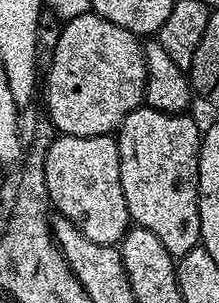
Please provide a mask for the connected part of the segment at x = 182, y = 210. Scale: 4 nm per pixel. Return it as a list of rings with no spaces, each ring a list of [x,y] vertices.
[[[141,105],[136,107],[128,114],[127,117],[123,121],[120,122],[120,126],[118,128],[118,134],[115,136],[116,144],[118,145],[118,153],[120,154],[120,176],[122,177],[122,193],[126,197],[126,205],[128,206],[128,217],[129,220],[135,226],[145,227],[146,229],[150,229],[150,233],[154,233],[154,237],[158,237],[158,241],[162,241],[162,245],[166,245],[166,249],[169,253],[174,257],[179,257],[185,255],[186,253],[190,253],[190,249],[194,249],[195,247],[201,246],[200,242],[200,140],[202,138],[202,127],[199,127],[198,124],[195,123],[194,120],[191,119],[191,114],[181,113],[178,115],[171,115],[170,113],[166,113],[165,111],[159,111],[158,109],[154,109],[153,107],[147,105]]]

